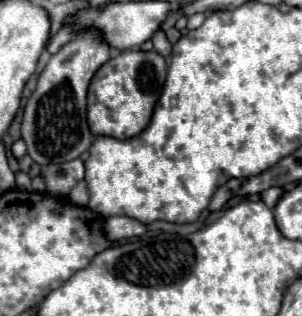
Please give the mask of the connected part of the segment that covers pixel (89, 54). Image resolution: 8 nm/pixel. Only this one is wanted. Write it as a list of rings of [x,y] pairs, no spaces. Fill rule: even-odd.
[[[92,30],[74,36],[58,54],[50,56],[44,72],[38,76],[36,90],[26,102],[22,120],[22,138],[28,146],[28,156],[36,164],[48,166],[70,162],[92,146],[92,134],[86,122],[86,92],[98,68],[108,60],[110,48]]]

